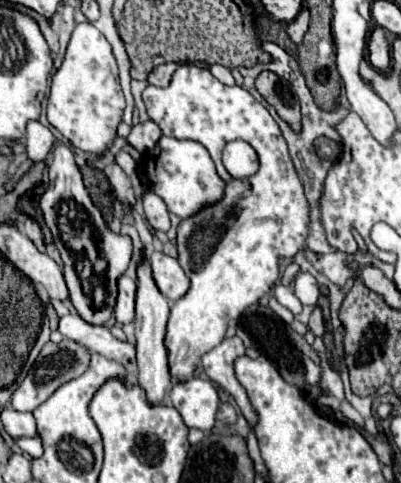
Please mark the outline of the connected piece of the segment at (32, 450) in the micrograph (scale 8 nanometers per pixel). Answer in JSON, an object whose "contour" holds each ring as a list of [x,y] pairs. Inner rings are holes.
{"contour":[[[36,436],[36,438],[20,438],[20,440],[16,440],[16,444],[18,444],[26,454],[30,454],[32,458],[40,458],[40,456],[42,456],[42,442],[40,442],[38,436]]]}

